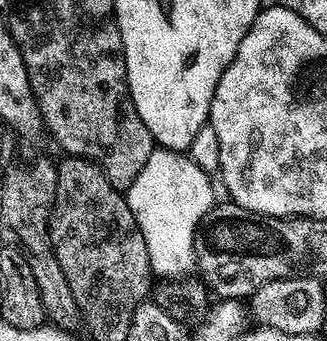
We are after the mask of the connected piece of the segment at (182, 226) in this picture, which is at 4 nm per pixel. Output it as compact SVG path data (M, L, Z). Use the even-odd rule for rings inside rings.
M156 149L148 157L148 161L144 161L144 169L136 173L132 185L124 192L132 217L144 237L144 245L148 245L150 270L157 278L159 275L162 281L182 281L187 278L185 275L189 271L195 270L194 237L206 214L216 206L214 187L210 184L210 179L211 176L198 168L185 154Z

